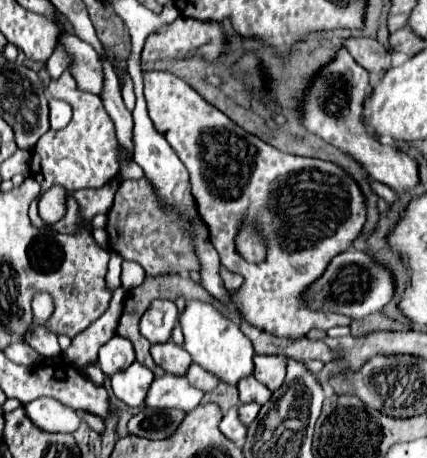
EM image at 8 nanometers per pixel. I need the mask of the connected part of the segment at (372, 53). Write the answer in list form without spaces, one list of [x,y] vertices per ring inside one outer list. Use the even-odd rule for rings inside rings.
[[[349,37],[343,41],[343,47],[351,53],[351,57],[365,67],[367,71],[385,71],[391,63],[391,53],[373,37]]]

